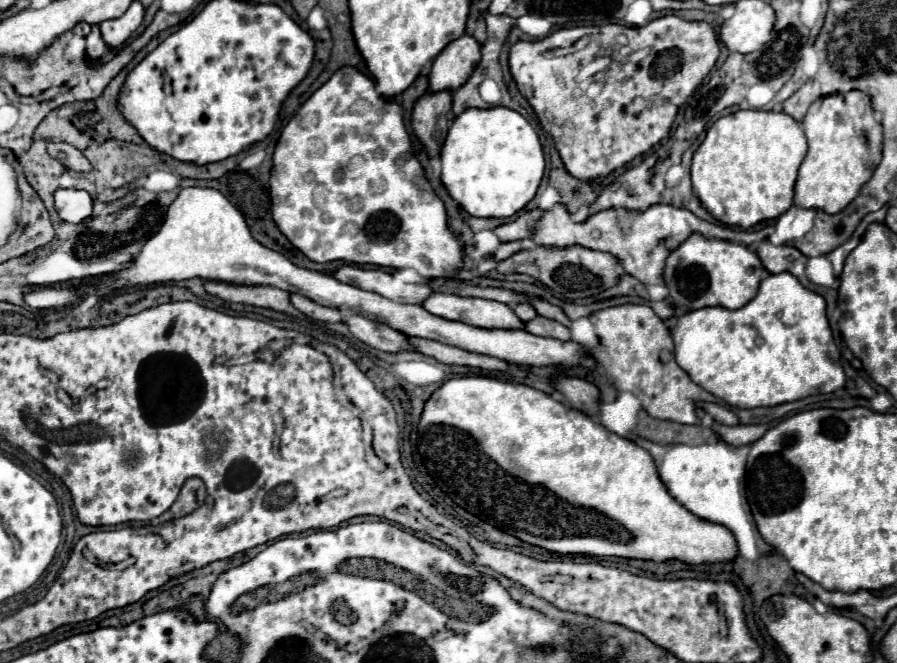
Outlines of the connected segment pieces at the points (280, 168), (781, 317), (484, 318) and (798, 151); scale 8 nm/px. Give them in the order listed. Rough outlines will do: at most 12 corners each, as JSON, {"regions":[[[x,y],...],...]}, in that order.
{"regions":[[[340,68],[274,148],[310,260],[448,278],[462,244],[402,108]],[[790,272],[680,316],[678,366],[734,408],[846,384],[826,302]],[[434,292],[434,316],[486,330],[524,328],[510,306]],[[738,110],[706,132],[692,190],[722,224],[792,206],[808,152],[792,116]]]}

